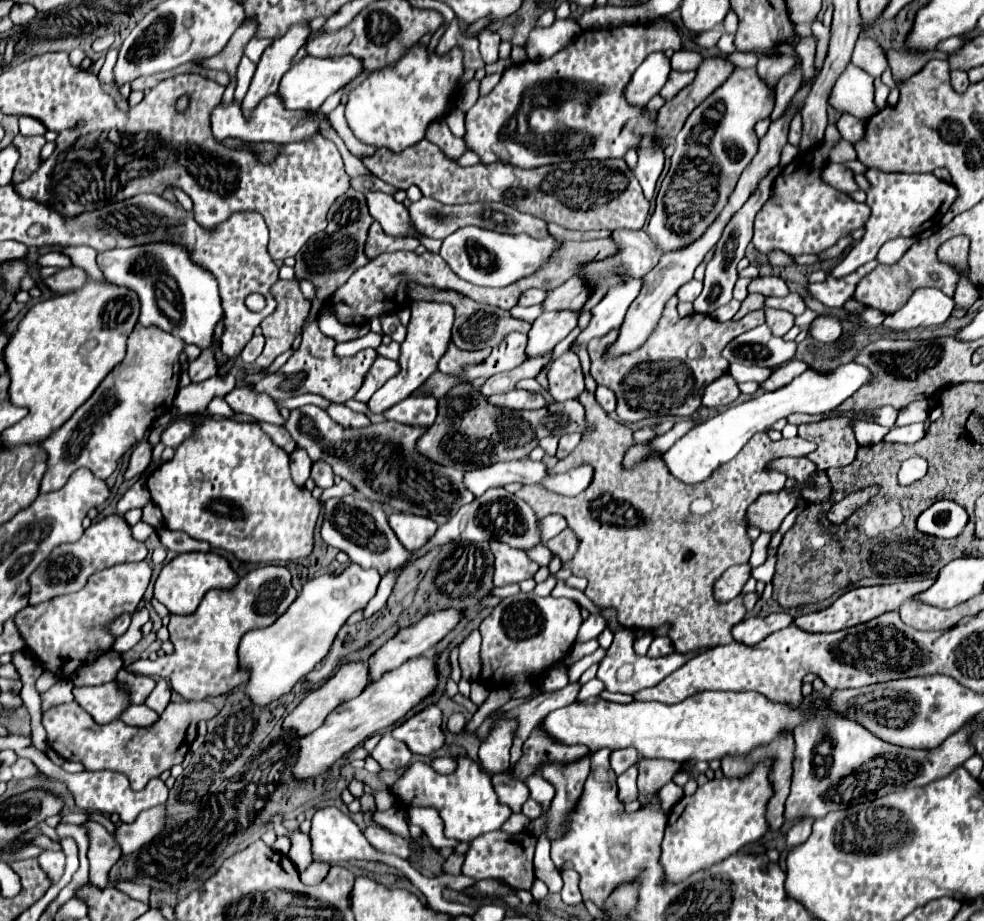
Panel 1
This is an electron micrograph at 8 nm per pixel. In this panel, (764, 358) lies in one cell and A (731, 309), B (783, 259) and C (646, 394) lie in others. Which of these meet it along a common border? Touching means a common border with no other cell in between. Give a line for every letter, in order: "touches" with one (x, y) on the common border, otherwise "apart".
A: apart
B: apart
C: touches (734, 338)

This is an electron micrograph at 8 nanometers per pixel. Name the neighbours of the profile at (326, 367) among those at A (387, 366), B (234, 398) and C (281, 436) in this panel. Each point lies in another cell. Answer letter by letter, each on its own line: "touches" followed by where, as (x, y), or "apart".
A: touches (364, 376)
B: touches (265, 392)
C: apart

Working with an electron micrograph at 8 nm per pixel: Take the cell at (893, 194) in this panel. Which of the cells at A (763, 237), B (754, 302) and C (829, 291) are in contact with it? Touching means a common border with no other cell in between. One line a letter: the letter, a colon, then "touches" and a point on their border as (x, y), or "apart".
A: touches (870, 213)
B: apart
C: touches (852, 270)

